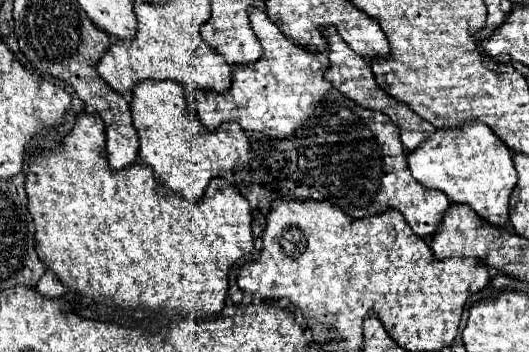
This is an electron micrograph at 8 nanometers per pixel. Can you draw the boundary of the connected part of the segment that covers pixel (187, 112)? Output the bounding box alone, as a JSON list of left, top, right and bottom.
[131,81,251,201]

